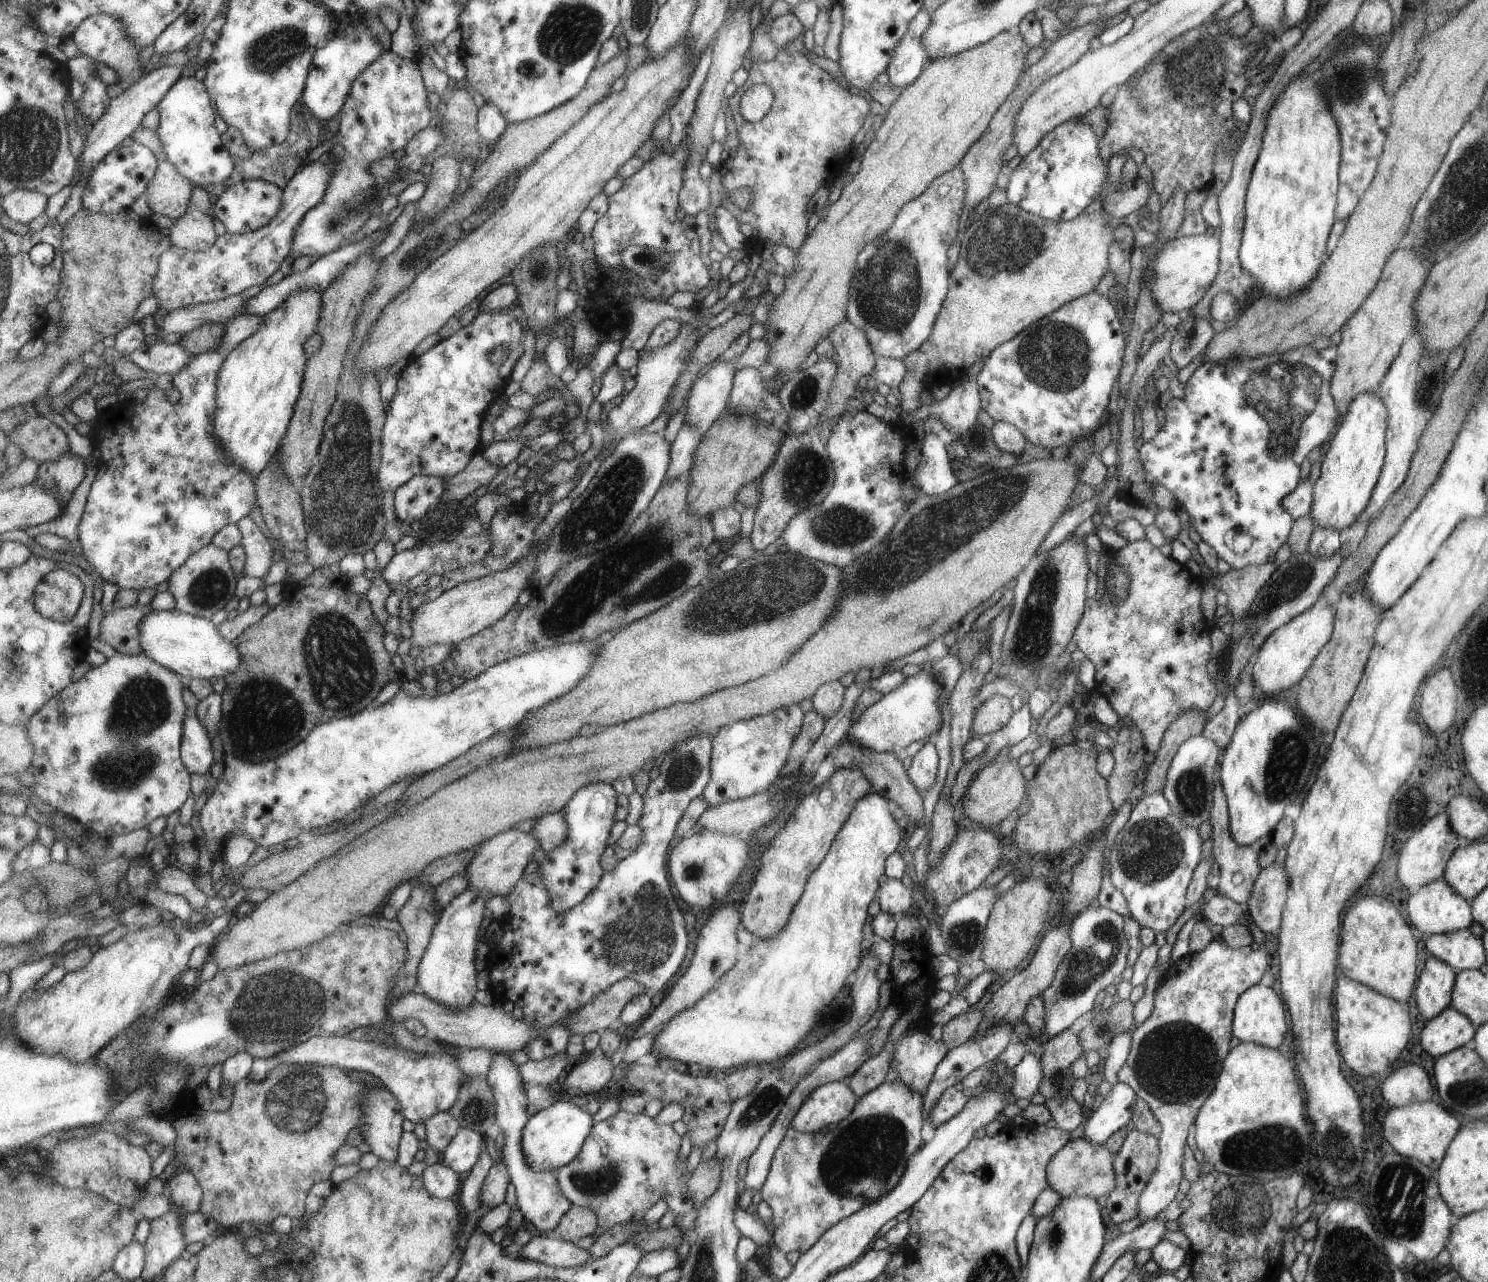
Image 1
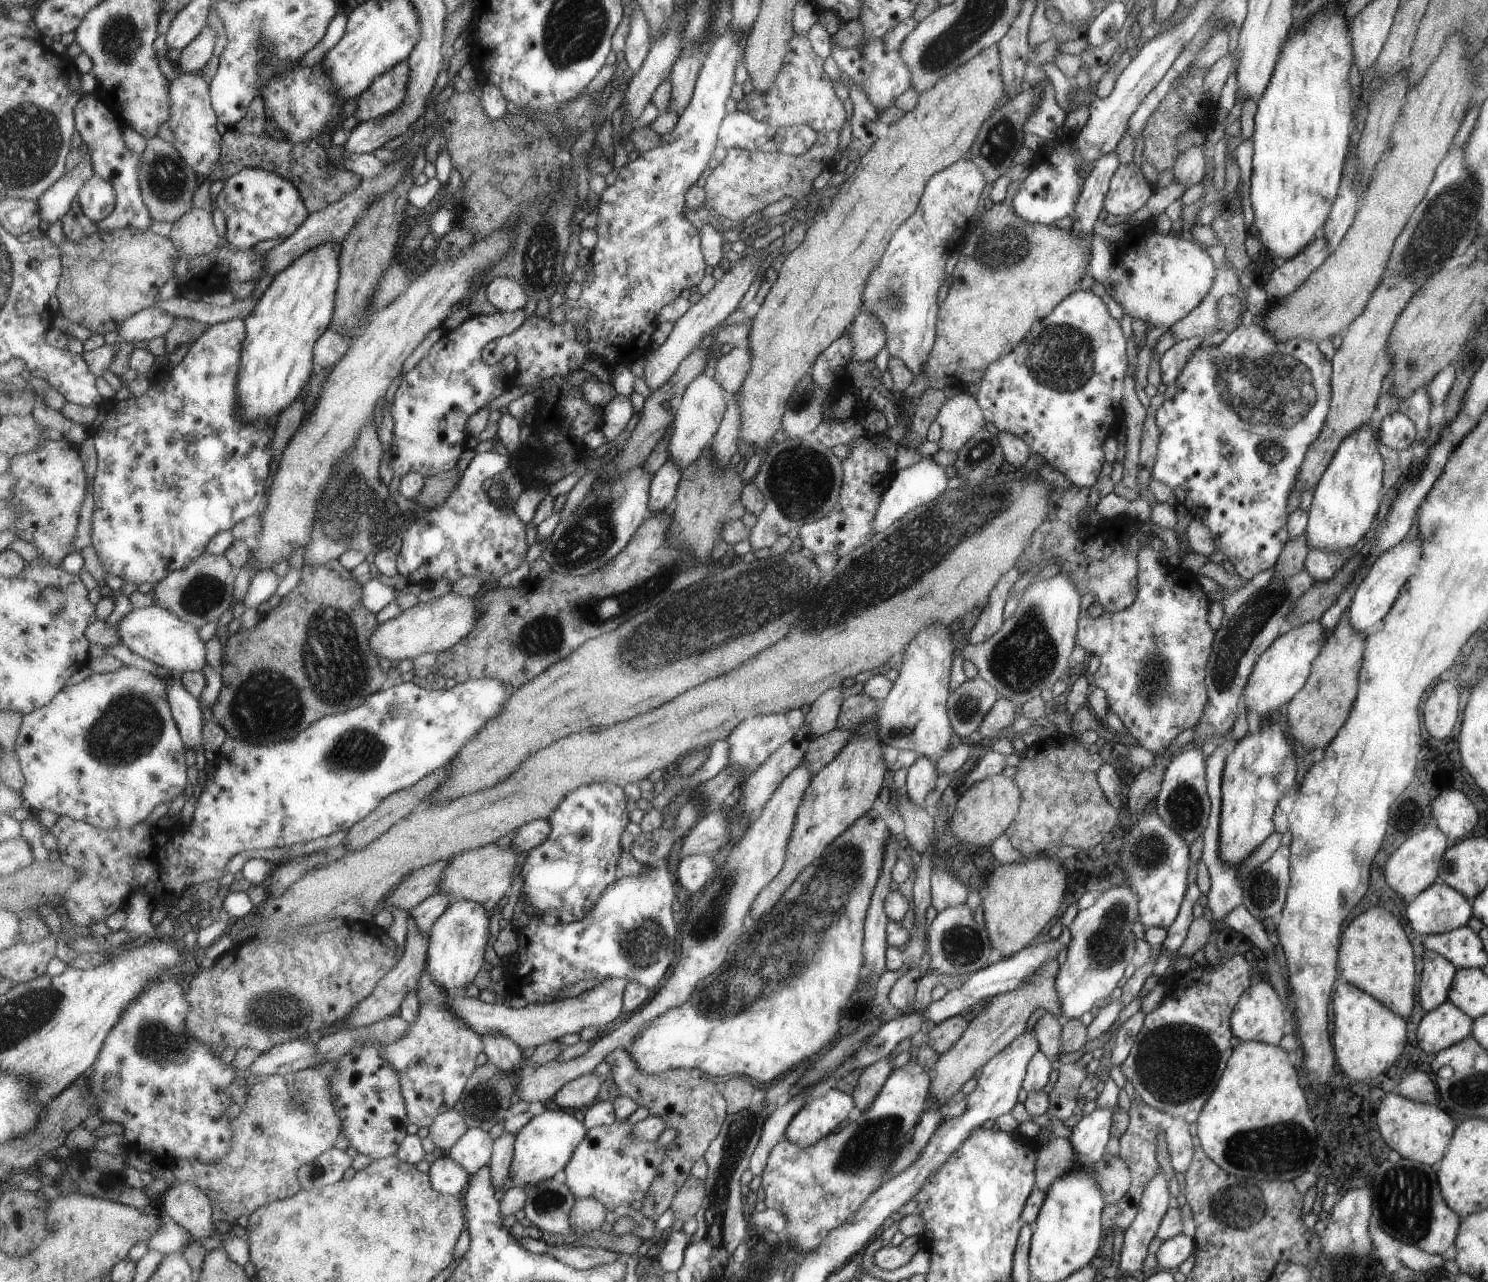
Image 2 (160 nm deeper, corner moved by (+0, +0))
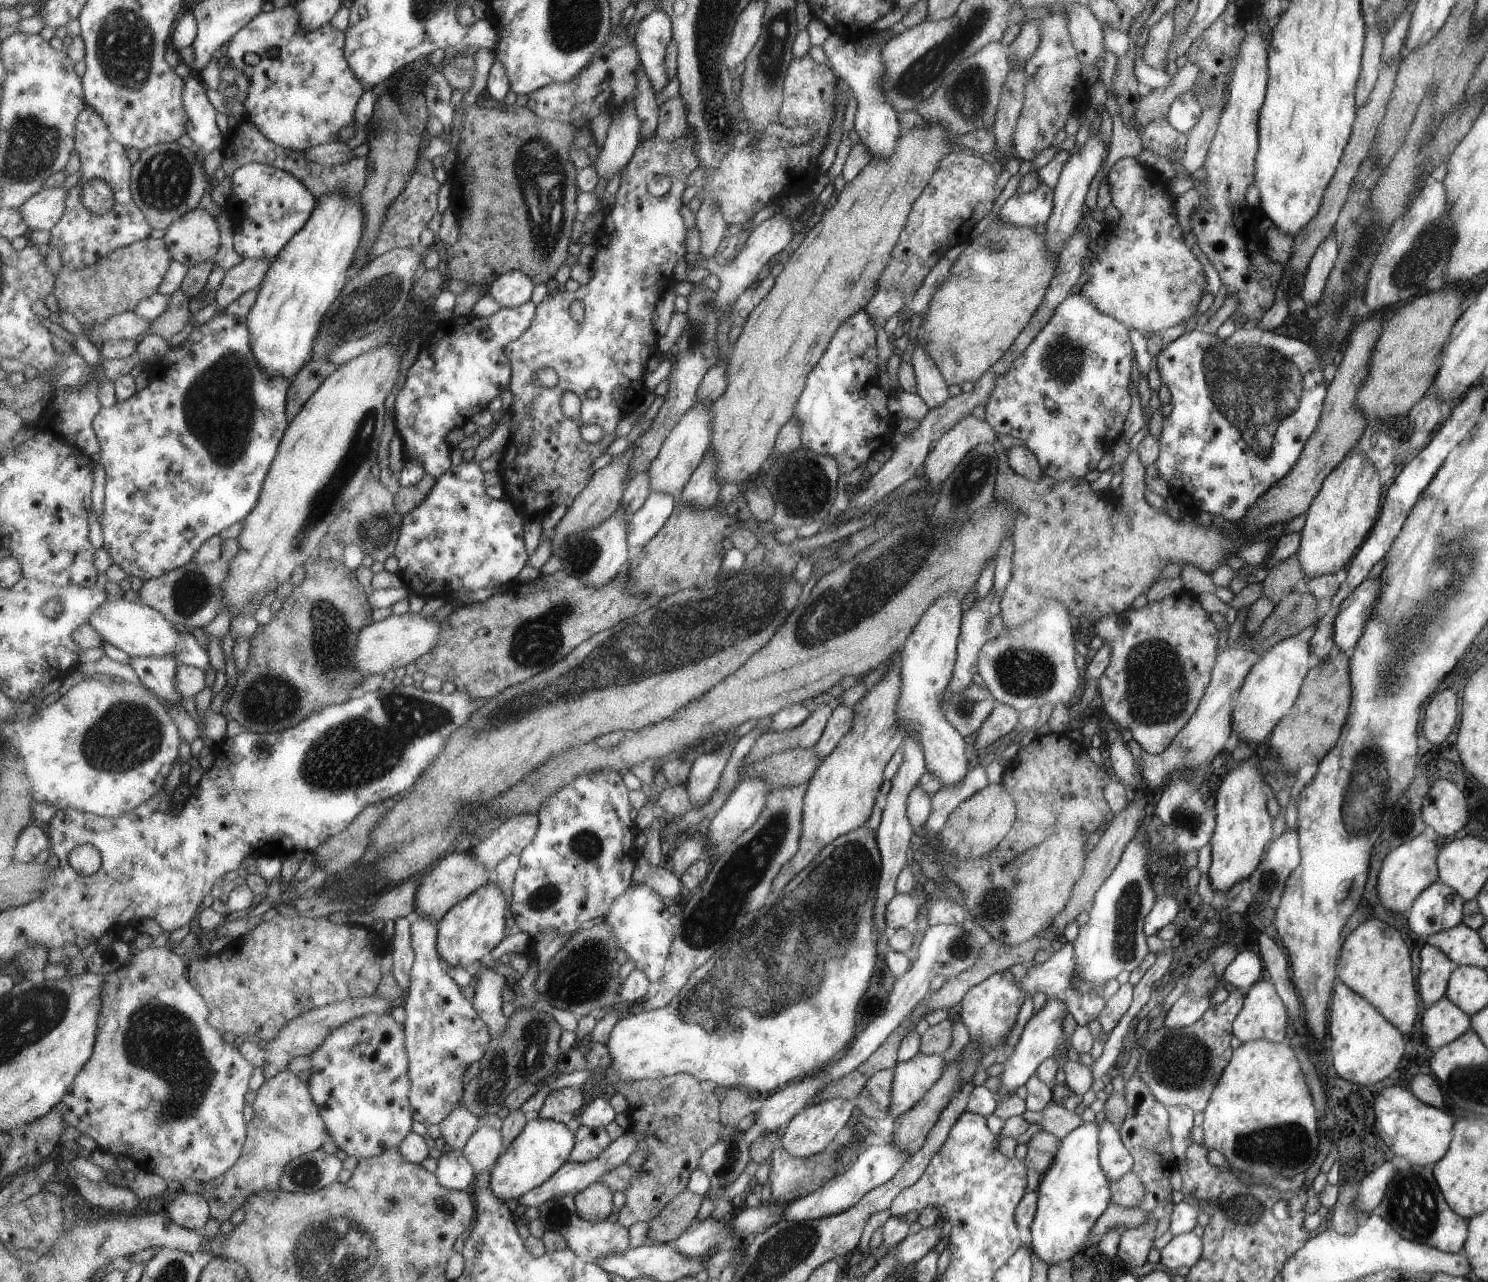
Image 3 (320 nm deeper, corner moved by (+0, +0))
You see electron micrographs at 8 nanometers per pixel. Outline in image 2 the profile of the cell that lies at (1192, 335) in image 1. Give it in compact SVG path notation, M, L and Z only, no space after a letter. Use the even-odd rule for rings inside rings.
M1199 337L1181 339L1170 346L1158 360L1160 368L1160 382L1169 386L1174 384L1175 378L1182 371L1183 365L1188 359L1189 353L1201 345L1204 340Z

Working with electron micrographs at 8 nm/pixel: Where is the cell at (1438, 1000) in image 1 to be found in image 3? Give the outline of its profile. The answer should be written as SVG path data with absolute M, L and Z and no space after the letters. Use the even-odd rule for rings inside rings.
M1424 943L1421 947L1417 988L1425 1007L1436 1003L1447 992L1448 980L1458 964L1449 960L1444 952Z

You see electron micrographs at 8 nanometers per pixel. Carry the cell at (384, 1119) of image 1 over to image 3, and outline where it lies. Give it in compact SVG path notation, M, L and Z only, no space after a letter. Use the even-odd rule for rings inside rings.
M391 1012L385 1014L366 1014L365 1016L357 1017L356 1019L350 1020L345 1023L343 1027L337 1027L331 1035L325 1039L325 1042L321 1046L313 1051L311 1057L311 1077L310 1080L310 1091L313 1095L313 1100L317 1103L320 1108L321 1116L325 1121L328 1133L331 1136L331 1141L335 1144L335 1147L343 1150L348 1156L353 1156L357 1160L371 1159L373 1157L382 1155L389 1149L399 1147L404 1142L407 1135L411 1132L411 1126L416 1121L413 1116L412 1104L410 1101L410 1090L412 1087L412 1080L410 1079L410 1058L408 1055L408 1048L406 1047L406 1032L402 1022L399 1022Z

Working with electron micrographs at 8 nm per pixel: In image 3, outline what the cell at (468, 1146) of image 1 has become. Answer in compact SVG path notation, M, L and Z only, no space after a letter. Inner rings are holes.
M481 1125L469 1142L465 1145L462 1153L478 1172L491 1170L504 1150L502 1129Z

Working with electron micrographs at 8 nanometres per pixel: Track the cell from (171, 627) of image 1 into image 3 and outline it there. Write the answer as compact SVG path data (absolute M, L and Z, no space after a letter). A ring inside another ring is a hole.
M120 599L105 601L90 616L89 624L96 628L105 641L125 651L132 657L162 657L175 655L180 646L180 634L157 609L138 600Z

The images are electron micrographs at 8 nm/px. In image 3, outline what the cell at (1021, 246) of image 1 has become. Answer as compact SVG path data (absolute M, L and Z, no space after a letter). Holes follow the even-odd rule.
M992 217L973 232L965 249L951 263L943 284L931 296L918 332L924 349L949 385L975 384L1001 358L1036 312L1055 272L1057 255L1048 251L1043 235L1035 234L1031 227L1018 227Z

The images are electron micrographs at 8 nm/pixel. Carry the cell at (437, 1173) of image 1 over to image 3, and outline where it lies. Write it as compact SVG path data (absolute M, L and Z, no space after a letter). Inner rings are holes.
M452 1149L443 1154L438 1160L436 1175L442 1185L451 1190L470 1190L478 1178L475 1167L467 1160L462 1150Z

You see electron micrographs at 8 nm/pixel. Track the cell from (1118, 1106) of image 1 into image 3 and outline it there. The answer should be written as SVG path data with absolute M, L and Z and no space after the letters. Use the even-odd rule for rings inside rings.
M1101 1110L1093 1122L1081 1123L1060 1139L1057 1152L1037 1185L1036 1212L1027 1230L1035 1256L1048 1266L1082 1253L1087 1248L1084 1244L1091 1239L1091 1228L1107 1208L1111 1189L1100 1167L1098 1138L1104 1120L1105 1114Z

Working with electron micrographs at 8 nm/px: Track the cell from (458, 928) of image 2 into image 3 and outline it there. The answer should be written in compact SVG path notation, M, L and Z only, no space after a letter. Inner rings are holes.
M495 880L478 888L471 896L453 907L443 919L438 928L438 951L452 965L466 967L477 963L483 956L493 952L508 935L507 912L509 902L503 890Z

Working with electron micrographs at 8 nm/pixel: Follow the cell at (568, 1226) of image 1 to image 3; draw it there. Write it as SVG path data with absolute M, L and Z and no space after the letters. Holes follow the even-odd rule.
M605 1181L590 1184L576 1197L576 1207L581 1218L588 1221L604 1221L613 1214L614 1190Z

